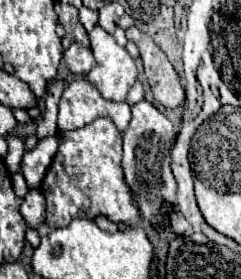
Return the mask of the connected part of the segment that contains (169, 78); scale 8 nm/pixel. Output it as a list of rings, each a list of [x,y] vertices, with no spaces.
[[[135,26],[129,28],[125,34],[141,50],[141,60],[155,100],[161,102],[165,108],[181,106],[185,102],[185,88],[181,86],[181,80],[163,50],[153,42],[149,34],[141,32]]]

